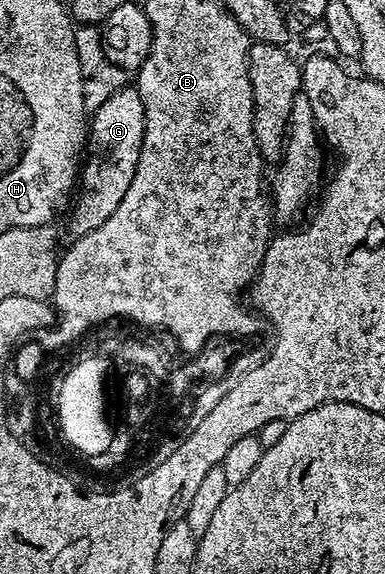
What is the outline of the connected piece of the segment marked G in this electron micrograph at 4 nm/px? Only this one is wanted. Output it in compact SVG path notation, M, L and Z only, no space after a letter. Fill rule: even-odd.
M135 88L116 90L101 106L95 107L94 113L96 115L90 118L91 149L87 151L87 161L78 175L78 193L71 207L72 219L68 222L72 236L90 234L102 228L102 224L106 224L106 220L118 212L118 206L125 199L130 184L134 184L134 172L138 172L146 132L146 112L142 96ZM88 158L92 162L88 162Z

